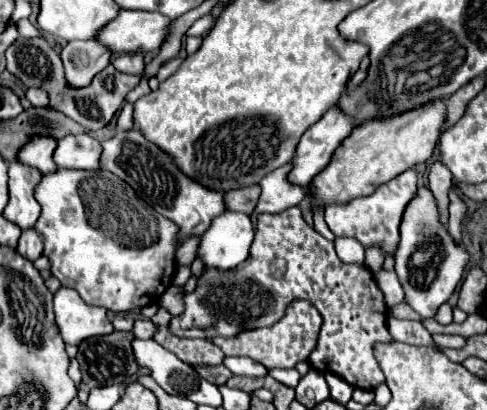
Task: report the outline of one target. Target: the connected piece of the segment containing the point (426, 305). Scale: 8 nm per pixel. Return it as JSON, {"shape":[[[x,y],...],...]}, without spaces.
{"shape":[[[419,188],[417,196],[409,202],[401,222],[401,242],[395,252],[395,270],[405,290],[405,300],[411,308],[429,318],[429,312],[437,312],[443,302],[449,300],[459,284],[469,254],[463,246],[455,244],[447,228],[439,222],[435,198],[429,188]]]}

